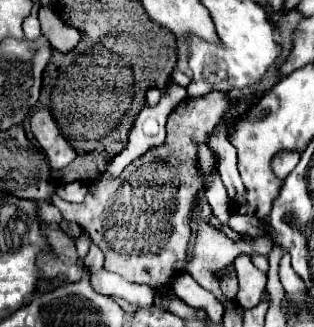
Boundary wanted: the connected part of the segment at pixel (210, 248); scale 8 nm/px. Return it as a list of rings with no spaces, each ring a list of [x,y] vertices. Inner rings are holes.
[[[200,222],[200,226],[198,226],[198,240],[196,240],[196,248],[194,248],[196,258],[190,260],[184,270],[190,272],[192,278],[194,278],[202,288],[210,290],[218,300],[224,300],[224,308],[226,308],[226,310],[234,310],[234,308],[236,308],[236,302],[224,298],[224,294],[222,294],[222,290],[220,290],[220,286],[218,286],[218,280],[216,280],[216,272],[220,272],[226,264],[230,264],[230,262],[232,262],[238,254],[242,254],[242,252],[246,252],[246,254],[258,252],[258,254],[268,256],[270,250],[272,250],[272,240],[270,240],[270,236],[258,236],[258,238],[254,238],[254,244],[252,244],[252,246],[246,244],[246,242],[242,242],[242,240],[240,240],[238,244],[234,244],[234,242],[232,242],[230,238],[226,238],[220,230],[210,228],[208,224]]]

